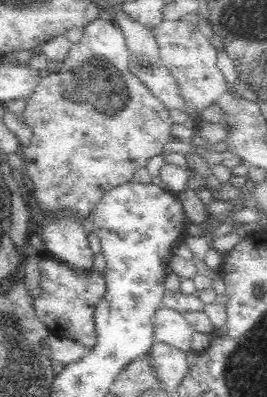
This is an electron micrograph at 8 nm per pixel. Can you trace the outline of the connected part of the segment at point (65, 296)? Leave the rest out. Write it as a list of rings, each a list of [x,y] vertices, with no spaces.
[[[43,254],[38,264],[40,270],[40,292],[34,298],[34,311],[37,318],[59,338],[74,340],[85,348],[93,348],[95,332],[93,311],[95,305],[107,294],[107,283],[102,273],[95,271],[77,271],[50,255]]]

